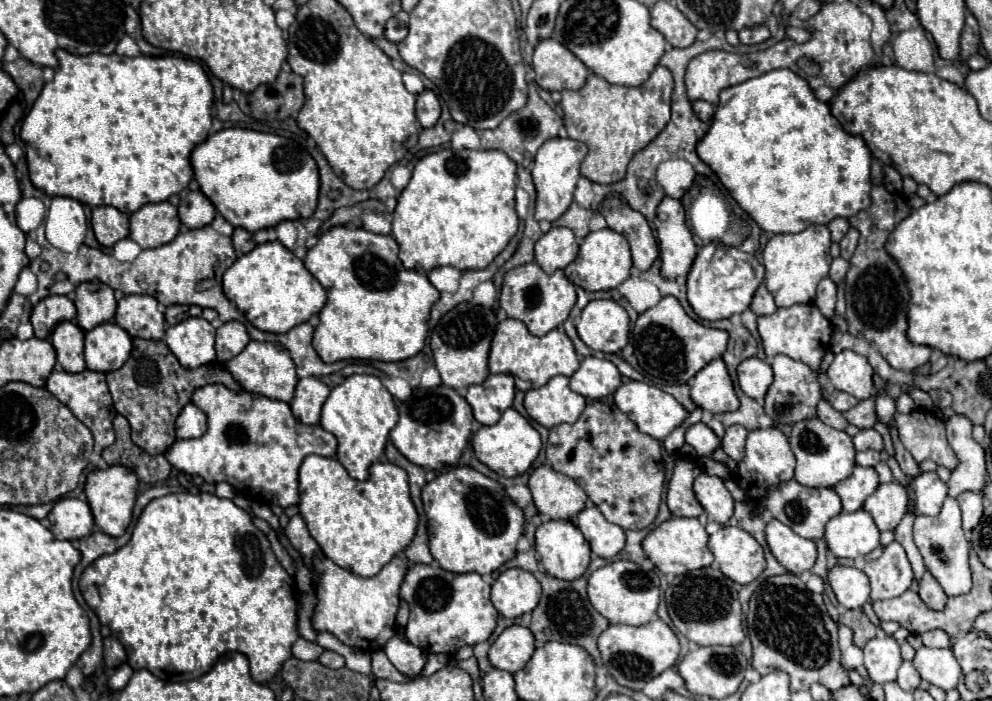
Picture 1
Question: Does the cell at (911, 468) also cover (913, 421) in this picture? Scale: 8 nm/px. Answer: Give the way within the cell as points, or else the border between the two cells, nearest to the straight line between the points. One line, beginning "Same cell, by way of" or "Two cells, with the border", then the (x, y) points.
Two cells, with the border (894, 419), (904, 448), (910, 452), (912, 458), (918, 463)

